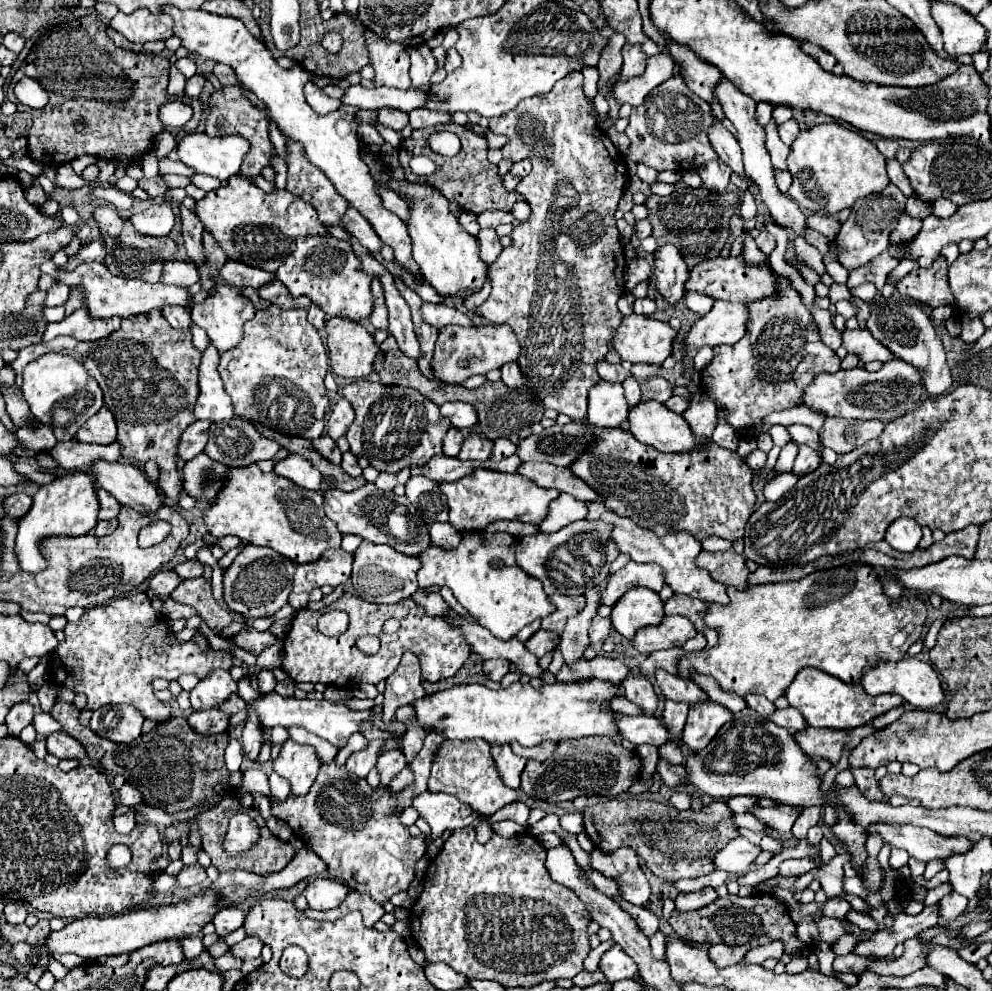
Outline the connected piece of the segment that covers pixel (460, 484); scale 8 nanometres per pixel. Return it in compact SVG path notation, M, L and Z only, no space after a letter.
M484 467L472 471L470 475L458 481L440 483L440 489L448 497L450 523L460 533L482 531L488 523L494 523L500 519L516 519L516 521L538 525L548 515L550 501L560 495L556 489L542 489L518 473L500 473Z

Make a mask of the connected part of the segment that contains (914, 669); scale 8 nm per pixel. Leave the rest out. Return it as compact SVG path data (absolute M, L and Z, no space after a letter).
M908 657L908 659L900 659L900 661L880 661L874 667L870 665L870 667L866 667L860 685L864 687L864 691L868 695L898 693L904 697L904 701L908 701L916 709L936 707L944 699L944 691L942 691L942 685L940 685L940 679L938 679L938 673L934 671L934 667L916 657Z

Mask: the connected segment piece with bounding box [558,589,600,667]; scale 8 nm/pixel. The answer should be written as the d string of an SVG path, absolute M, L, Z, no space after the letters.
M594 589L594 591L590 591L590 595L584 595L584 597L586 597L584 609L578 615L574 615L572 619L568 619L564 633L560 635L558 649L562 651L568 667L572 667L582 657L586 647L590 645L588 627L590 627L590 619L596 615L600 593L598 593L598 589Z

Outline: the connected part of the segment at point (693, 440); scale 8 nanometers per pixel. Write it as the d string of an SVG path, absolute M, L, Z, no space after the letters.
M638 401L628 413L628 421L630 433L638 441L656 447L662 453L680 453L704 443L704 439L690 431L690 425L682 415L656 401Z

